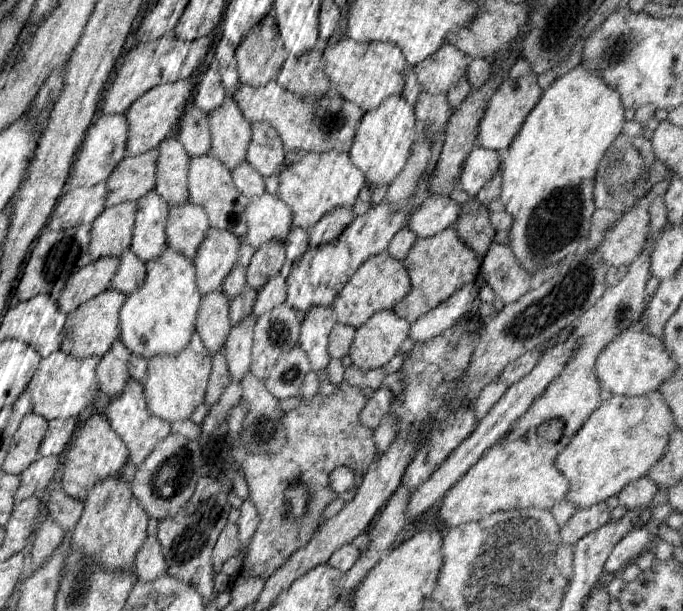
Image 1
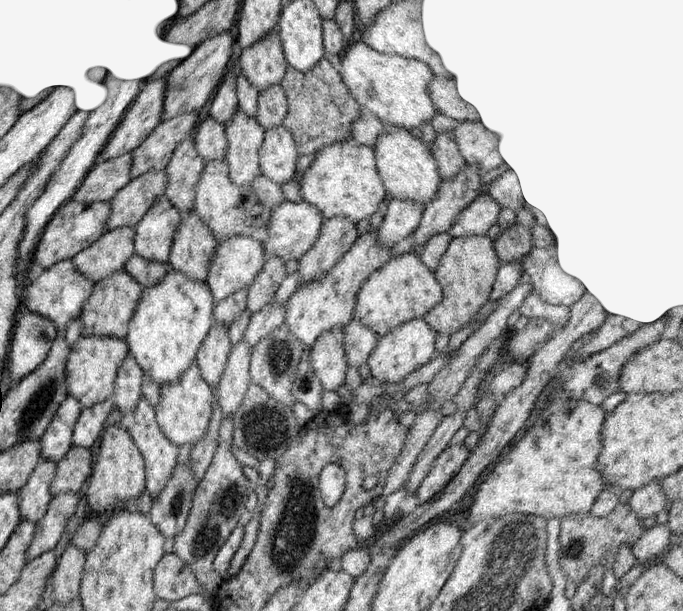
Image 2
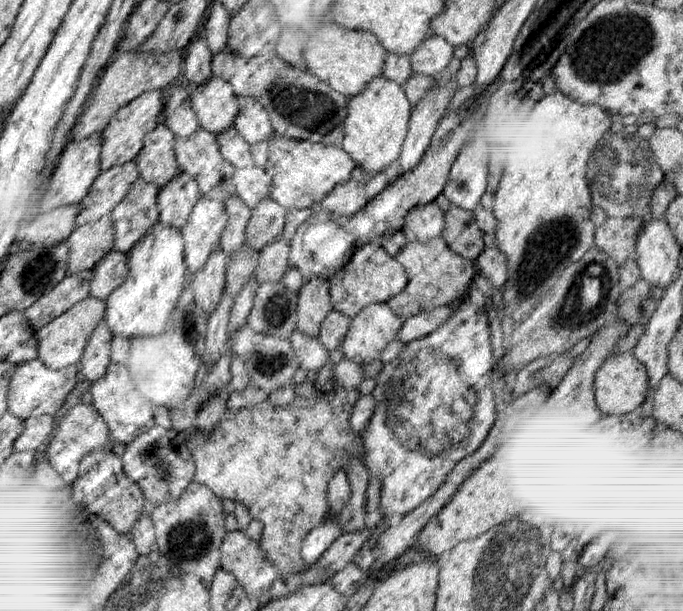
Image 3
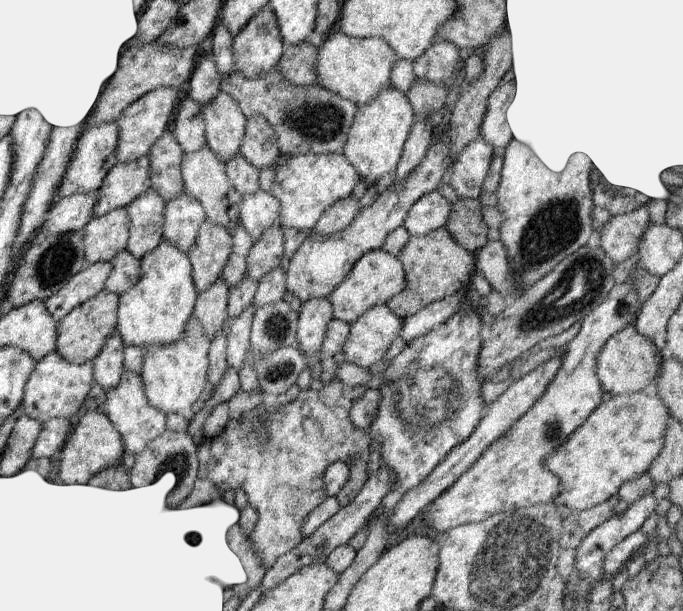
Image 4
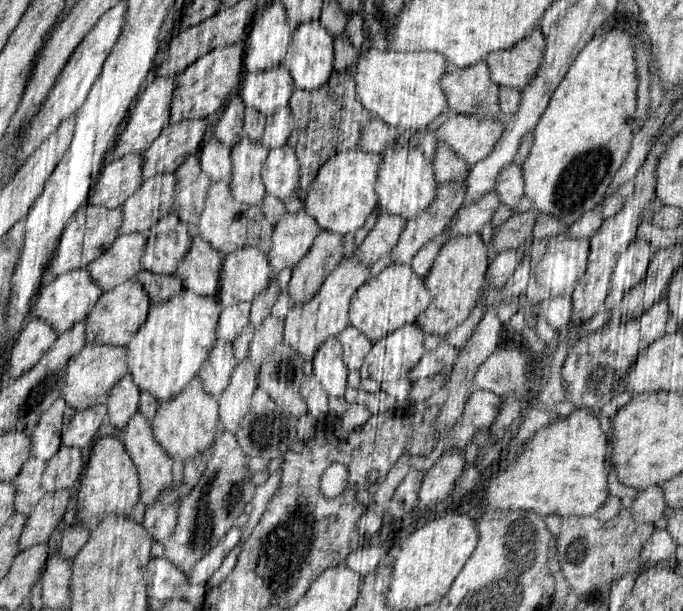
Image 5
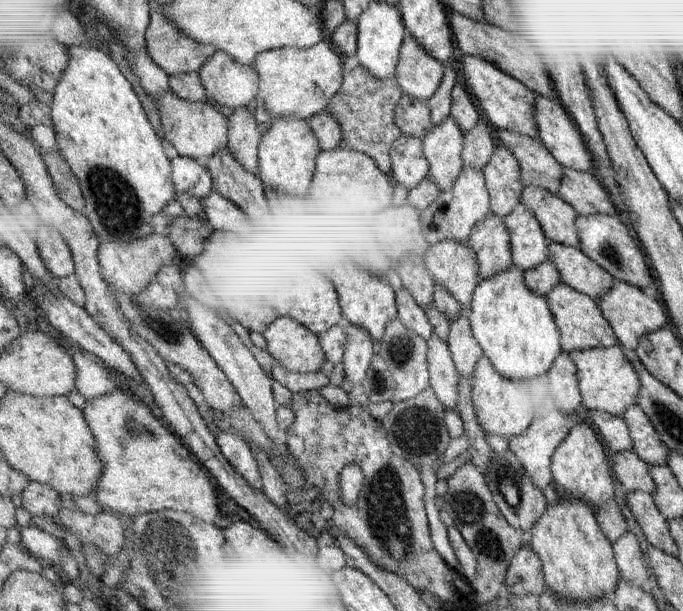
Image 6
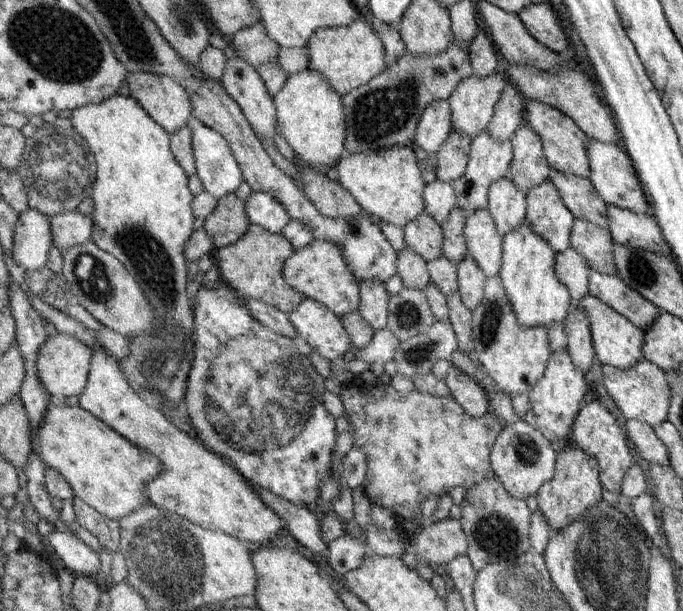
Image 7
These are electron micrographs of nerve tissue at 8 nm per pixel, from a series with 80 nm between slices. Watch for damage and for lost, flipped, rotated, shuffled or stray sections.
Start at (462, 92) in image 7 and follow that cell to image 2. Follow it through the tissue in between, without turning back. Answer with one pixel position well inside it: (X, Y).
(244, 135)

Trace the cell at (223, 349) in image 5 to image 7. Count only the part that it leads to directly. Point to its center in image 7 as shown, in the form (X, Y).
(470, 280)

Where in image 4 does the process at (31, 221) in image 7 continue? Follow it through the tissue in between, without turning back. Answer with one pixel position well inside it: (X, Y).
(660, 249)

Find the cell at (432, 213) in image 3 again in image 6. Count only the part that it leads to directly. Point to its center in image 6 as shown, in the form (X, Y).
(222, 215)

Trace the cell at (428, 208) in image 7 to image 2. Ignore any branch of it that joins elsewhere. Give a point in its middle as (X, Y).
(293, 227)

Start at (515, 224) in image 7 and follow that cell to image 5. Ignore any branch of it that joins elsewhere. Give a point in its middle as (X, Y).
(200, 270)

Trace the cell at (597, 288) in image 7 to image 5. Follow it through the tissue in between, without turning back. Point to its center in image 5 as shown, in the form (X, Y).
(122, 263)

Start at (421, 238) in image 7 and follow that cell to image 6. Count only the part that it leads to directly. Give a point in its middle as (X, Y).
(415, 279)

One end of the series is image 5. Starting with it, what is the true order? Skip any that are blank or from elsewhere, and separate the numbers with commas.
5, 2, 6, 1, 4, 3, 7

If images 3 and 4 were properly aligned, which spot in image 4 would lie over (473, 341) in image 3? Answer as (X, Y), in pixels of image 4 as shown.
(467, 331)

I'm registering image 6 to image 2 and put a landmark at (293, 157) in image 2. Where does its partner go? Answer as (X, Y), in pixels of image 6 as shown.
(391, 168)

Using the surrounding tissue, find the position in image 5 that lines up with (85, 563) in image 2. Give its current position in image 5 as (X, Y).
(71, 557)

